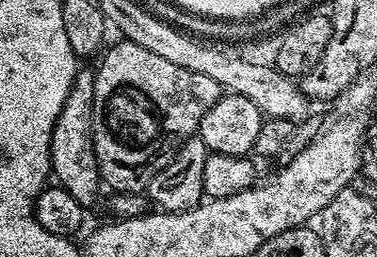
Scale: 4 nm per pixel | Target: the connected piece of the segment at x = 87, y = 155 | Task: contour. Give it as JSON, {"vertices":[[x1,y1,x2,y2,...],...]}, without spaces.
{"vertices":[[78,70,73,78,73,88,67,93,67,101,59,113,55,129,51,133,49,146,49,165,54,180,83,208,92,208,97,190,103,187,101,171,97,168,97,158,93,148,93,102,95,101,94,72]]}

